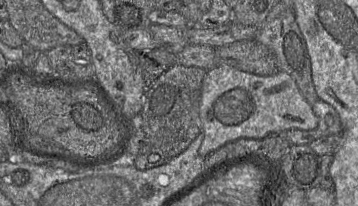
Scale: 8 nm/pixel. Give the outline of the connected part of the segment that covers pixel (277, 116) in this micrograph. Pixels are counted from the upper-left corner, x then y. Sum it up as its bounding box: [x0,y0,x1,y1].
[199,64,319,157]

